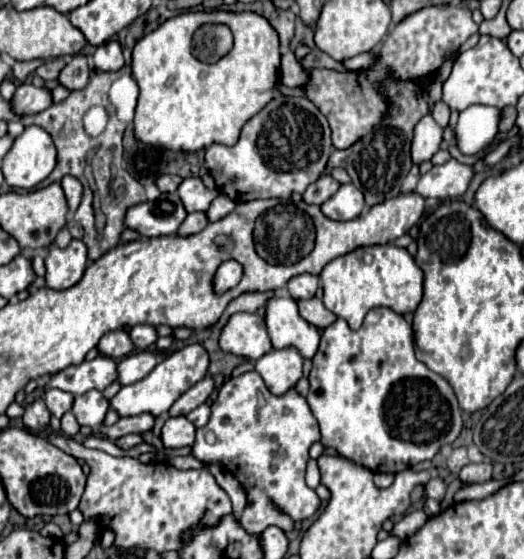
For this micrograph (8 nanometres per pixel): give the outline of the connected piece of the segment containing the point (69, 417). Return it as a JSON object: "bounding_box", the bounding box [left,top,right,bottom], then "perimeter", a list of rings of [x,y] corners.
{"bounding_box":[62,412,80,438],"perimeter":[[[66,412],[62,416],[62,432],[68,436],[68,438],[74,438],[78,432],[80,432],[80,424],[76,422],[74,414],[72,412]]]}

